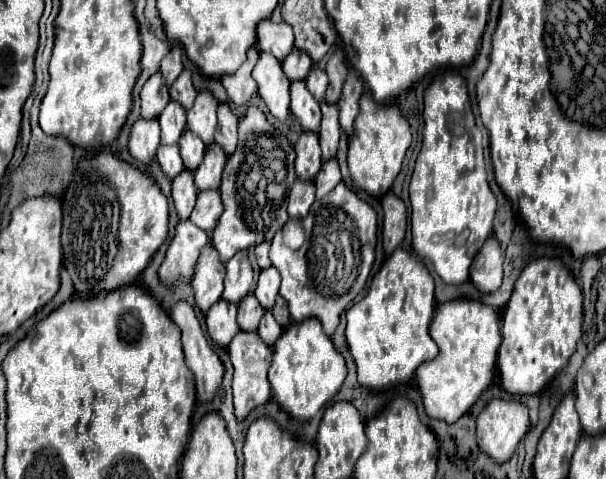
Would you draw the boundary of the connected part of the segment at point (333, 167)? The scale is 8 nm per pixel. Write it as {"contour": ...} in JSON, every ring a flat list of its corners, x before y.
{"contour":[[329,159,323,163,321,171,315,177,315,185,317,185,317,199,321,199,323,195,327,195,329,191,335,189,335,185,341,181,341,173,339,173,339,165,337,159]]}

